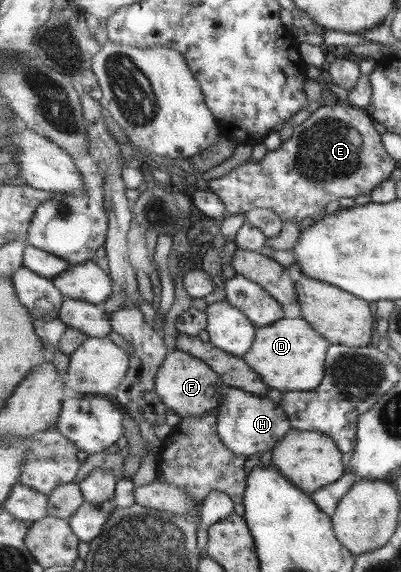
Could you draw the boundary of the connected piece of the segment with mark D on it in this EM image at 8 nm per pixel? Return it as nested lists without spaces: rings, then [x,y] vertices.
[[[302,316],[284,318],[269,326],[258,327],[254,345],[244,359],[271,389],[283,394],[293,391],[307,393],[321,386],[326,373],[326,356],[330,346],[331,342],[319,334],[307,319]]]

